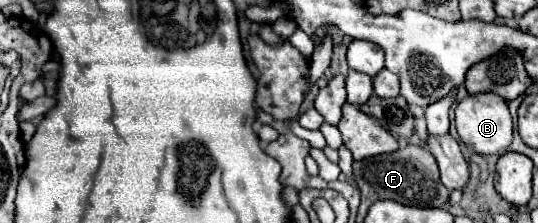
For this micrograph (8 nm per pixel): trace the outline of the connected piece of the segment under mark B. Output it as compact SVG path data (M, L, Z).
M489 92L465 96L455 108L455 126L457 126L457 132L463 140L463 144L469 150L483 154L483 156L507 152L511 138L513 138L513 122L511 122L507 102L501 96L489 94Z

